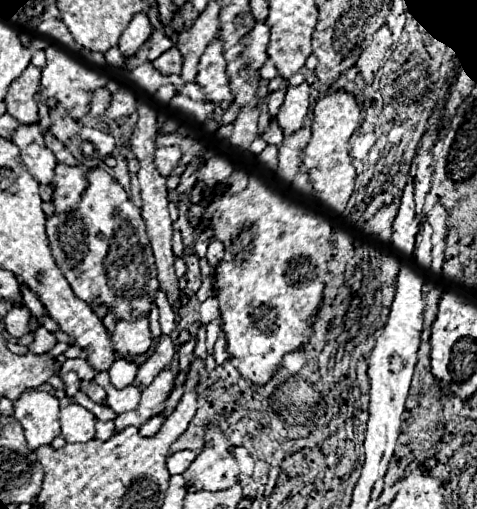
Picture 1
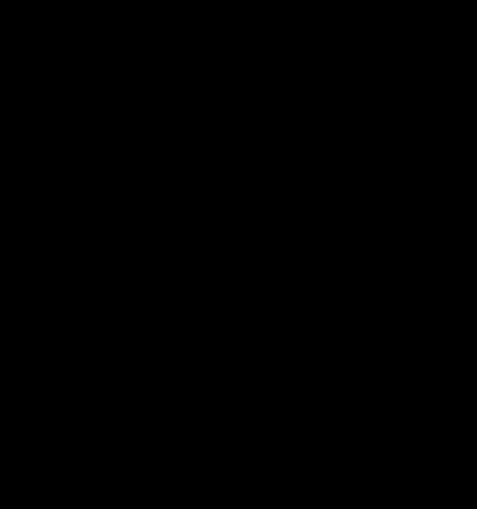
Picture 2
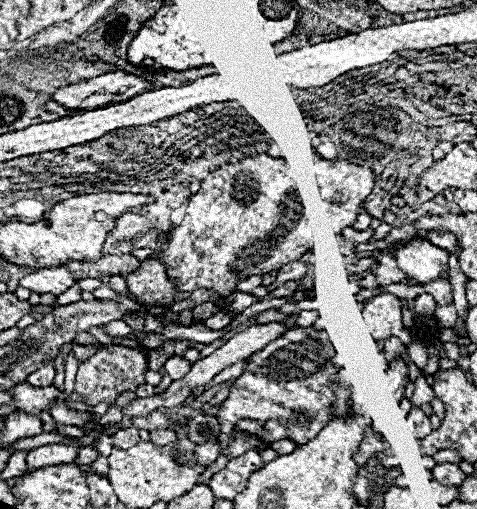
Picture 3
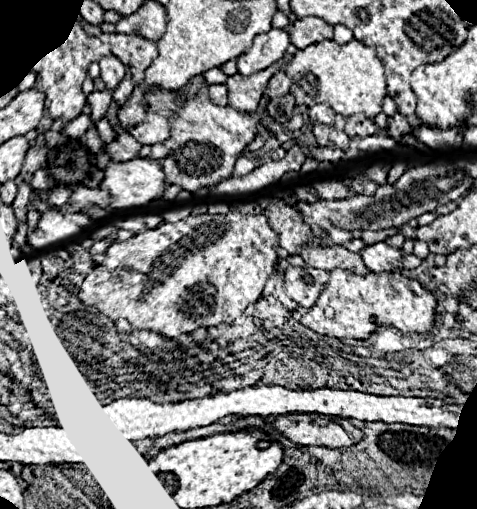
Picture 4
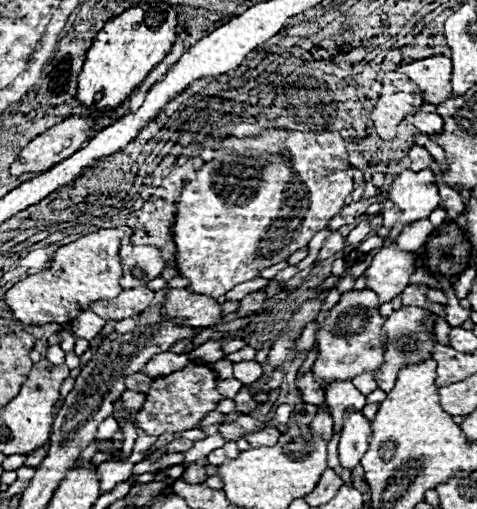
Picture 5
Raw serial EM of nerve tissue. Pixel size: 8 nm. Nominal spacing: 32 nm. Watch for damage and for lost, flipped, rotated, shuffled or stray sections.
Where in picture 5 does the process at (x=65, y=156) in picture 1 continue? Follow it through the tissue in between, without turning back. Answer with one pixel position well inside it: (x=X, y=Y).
(x=351, y=343)

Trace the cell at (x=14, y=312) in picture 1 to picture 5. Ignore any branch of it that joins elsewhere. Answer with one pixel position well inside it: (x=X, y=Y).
(x=465, y=341)

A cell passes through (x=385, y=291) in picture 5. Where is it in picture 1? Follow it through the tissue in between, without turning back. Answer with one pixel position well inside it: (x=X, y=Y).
(x=132, y=338)

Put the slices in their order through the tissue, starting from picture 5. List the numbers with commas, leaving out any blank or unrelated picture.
5, 4, 3, 1

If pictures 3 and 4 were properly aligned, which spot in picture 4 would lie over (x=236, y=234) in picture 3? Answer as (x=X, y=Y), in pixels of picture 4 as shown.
(x=221, y=255)

